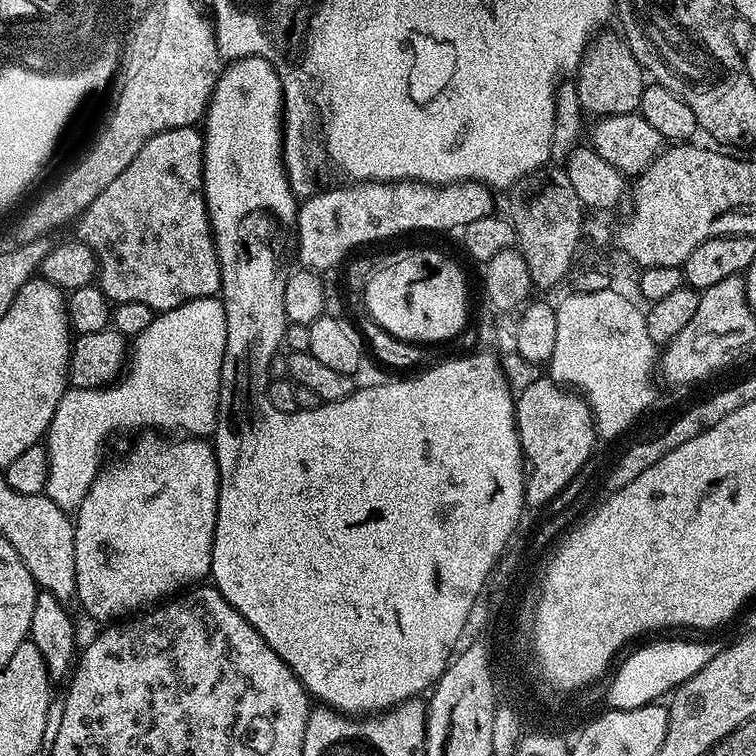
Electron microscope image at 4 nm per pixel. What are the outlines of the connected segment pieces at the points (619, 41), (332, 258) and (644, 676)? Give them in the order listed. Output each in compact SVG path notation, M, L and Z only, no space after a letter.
M604 30L584 51L580 66L574 73L574 87L578 90L581 109L592 118L617 116L639 109L642 90L646 87L646 73L628 48L627 40Z
M366 180L363 182L352 182L347 185L349 188L332 188L329 192L317 191L315 194L307 197L296 209L296 223L294 231L296 231L296 256L299 267L311 268L312 271L321 274L327 273L327 268L332 268L347 252L352 252L355 248L360 248L363 244L372 244L375 240L388 240L391 236L400 236L403 232L452 232L462 230L470 222L478 222L478 218L486 218L493 215L492 196L493 189L487 184L479 184L476 180L459 180L457 184L423 184L421 180Z
M662 640L648 644L632 653L613 671L612 682L606 692L606 704L614 709L638 709L642 705L659 701L693 677L723 648L720 642L694 642L692 640Z

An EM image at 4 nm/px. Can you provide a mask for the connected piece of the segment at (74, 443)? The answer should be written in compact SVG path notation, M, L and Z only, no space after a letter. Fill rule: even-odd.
M207 296L206 298L198 298L197 300L187 300L182 306L174 306L174 310L166 310L165 312L153 315L152 321L150 322L150 326L146 326L146 330L142 330L142 334L138 334L130 344L130 355L126 361L126 371L121 375L120 379L116 381L115 384L110 384L106 388L73 388L69 387L67 391L65 391L64 397L58 402L58 406L54 410L54 418L50 422L50 426L48 427L46 433L46 447L48 450L48 481L46 482L46 486L44 487L43 495L50 497L52 501L54 501L59 508L63 508L65 510L75 510L79 508L80 503L84 498L86 498L86 494L90 490L90 486L96 481L96 477L100 475L102 471L102 463L100 464L100 459L103 458L104 452L104 443L107 442L108 436L112 436L115 432L132 432L135 428L144 428L140 430L159 430L164 434L183 434L188 438L208 438L213 435L216 431L216 411L220 409L220 371L222 370L222 358L224 357L224 351L226 350L226 310L224 309L224 301L217 298L216 296Z

